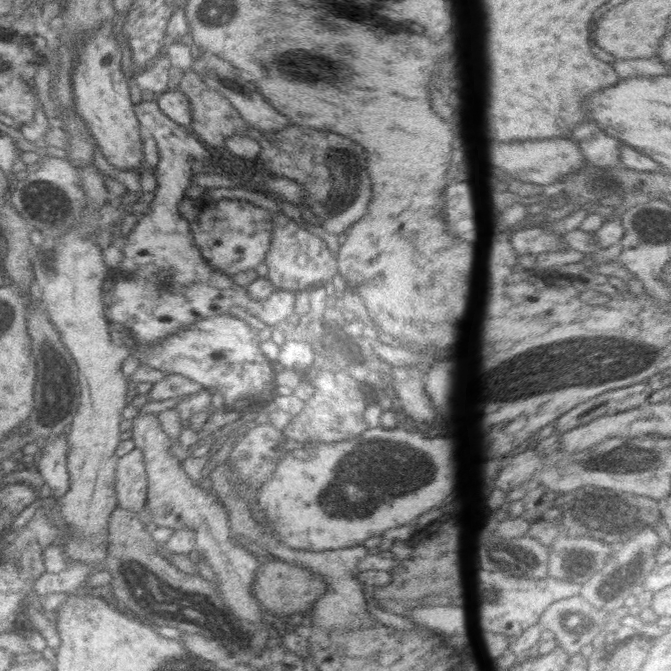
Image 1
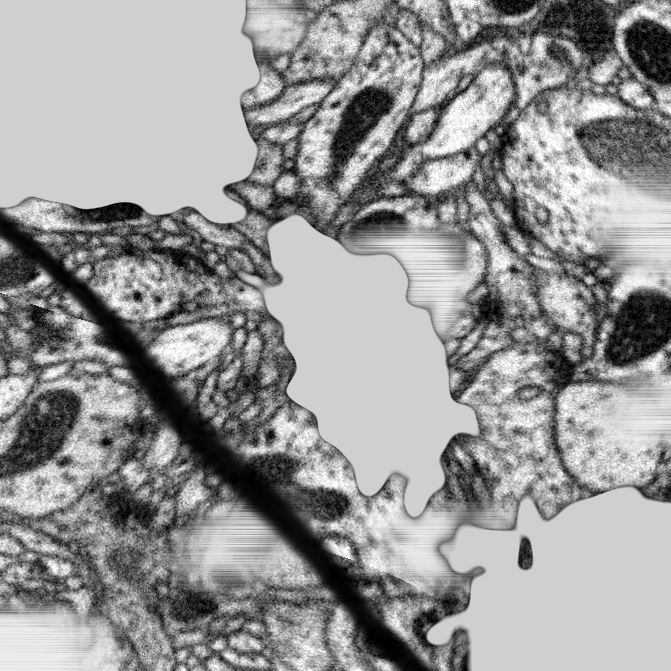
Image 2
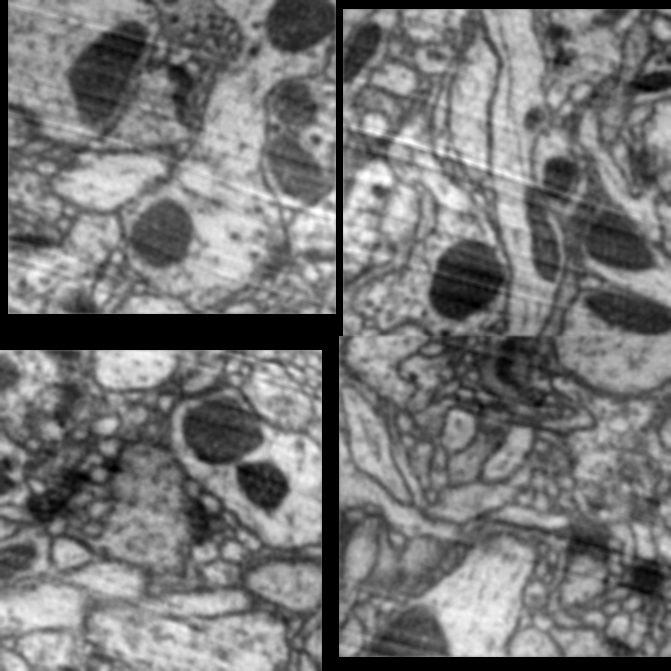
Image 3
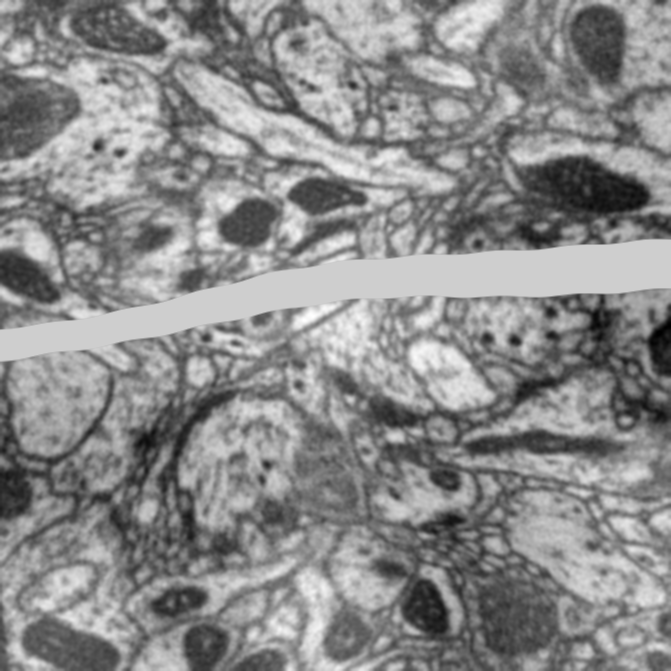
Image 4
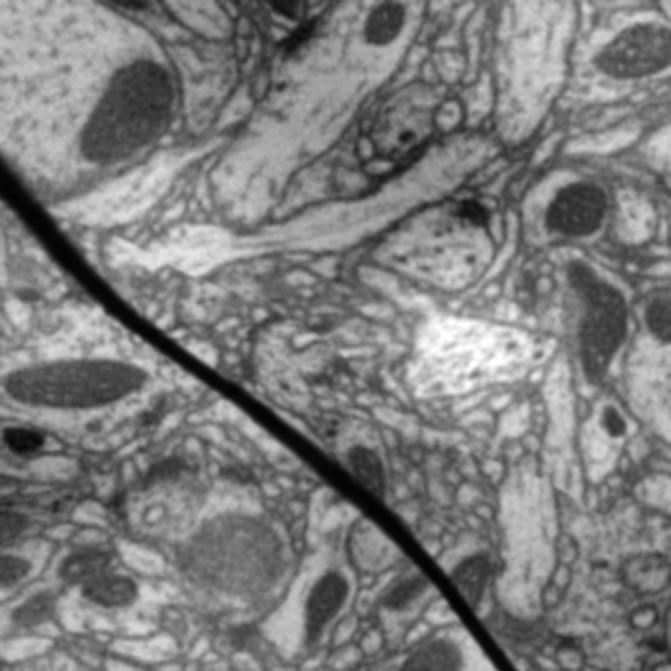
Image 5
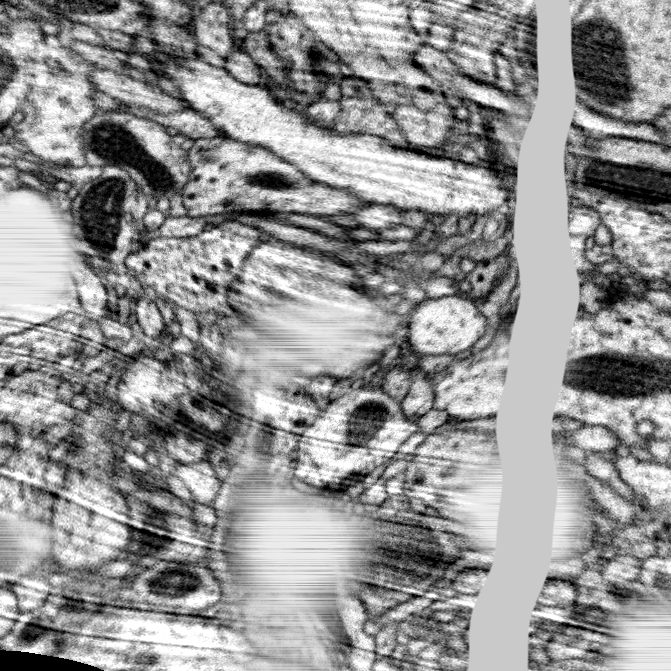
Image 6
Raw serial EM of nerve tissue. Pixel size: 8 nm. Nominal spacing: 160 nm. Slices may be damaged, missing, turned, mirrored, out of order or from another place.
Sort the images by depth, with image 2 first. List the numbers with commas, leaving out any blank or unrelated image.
2, 4, 6, 5, 1, 3

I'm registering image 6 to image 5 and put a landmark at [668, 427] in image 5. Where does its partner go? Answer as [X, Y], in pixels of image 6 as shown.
[30, 317]

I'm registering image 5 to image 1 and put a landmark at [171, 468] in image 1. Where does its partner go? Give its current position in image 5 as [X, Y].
[445, 462]

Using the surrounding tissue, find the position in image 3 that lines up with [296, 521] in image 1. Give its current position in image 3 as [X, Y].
[299, 513]

